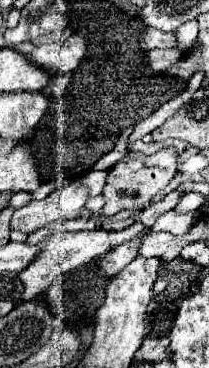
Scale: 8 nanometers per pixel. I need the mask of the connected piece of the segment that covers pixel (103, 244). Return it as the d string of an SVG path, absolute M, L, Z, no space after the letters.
M134 222L130 228L126 230L120 230L120 232L106 232L106 230L82 230L82 232L66 232L64 236L52 236L50 240L46 242L40 242L40 256L26 268L18 274L18 278L24 282L26 286L26 292L22 294L22 300L32 300L36 298L38 294L42 294L48 286L52 286L56 282L58 276L70 272L70 270L76 270L88 262L92 262L94 258L98 256L104 256L106 252L114 250L116 246L136 238L136 236L142 236L146 232L146 226L142 222Z

